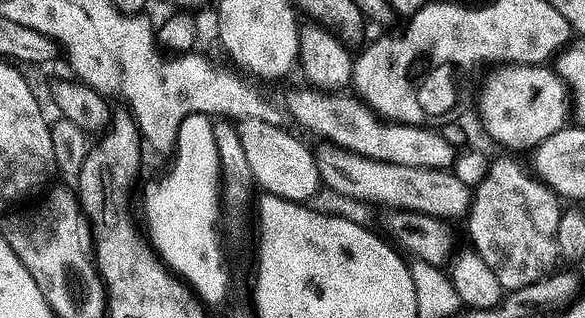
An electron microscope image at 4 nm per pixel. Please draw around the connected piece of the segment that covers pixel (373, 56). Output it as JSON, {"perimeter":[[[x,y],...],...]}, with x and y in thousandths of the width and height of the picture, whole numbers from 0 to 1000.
{"perimeter":[[[662,104],[658,116],[638,132],[617,173],[605,189],[602,277],[609,302],[631,333],[653,377],[670,390],[725,396],[732,377],[726,355],[709,343],[708,280],[696,267],[706,245],[706,211],[716,201],[723,154],[709,154],[709,142],[675,142],[682,119],[675,104]]]}

